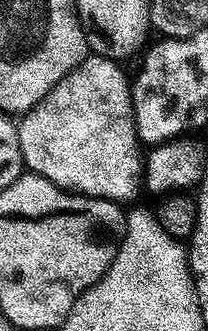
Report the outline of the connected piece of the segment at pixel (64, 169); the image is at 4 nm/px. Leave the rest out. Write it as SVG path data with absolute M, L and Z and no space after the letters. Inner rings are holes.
M88 55L65 79L57 84L36 108L18 121L19 145L26 171L49 178L66 192L96 196L102 200L124 202L141 192L144 157L139 156L141 141L135 132L135 111L131 105L129 76L116 61L107 56Z

